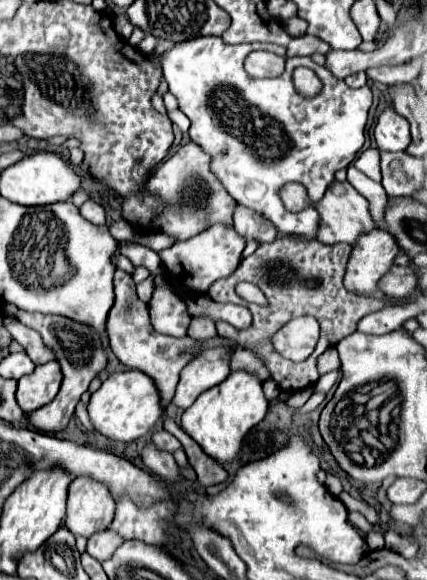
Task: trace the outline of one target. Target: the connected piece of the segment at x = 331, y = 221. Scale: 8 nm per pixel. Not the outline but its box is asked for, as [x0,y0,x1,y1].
[316,182,376,246]

